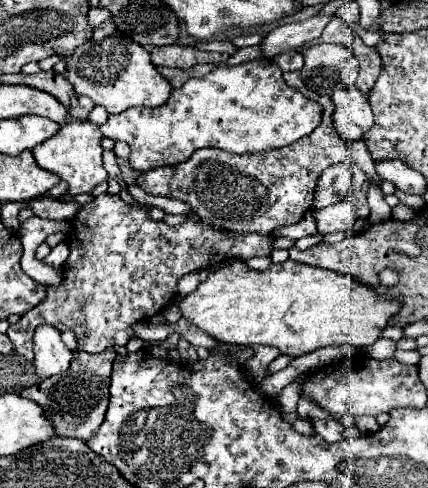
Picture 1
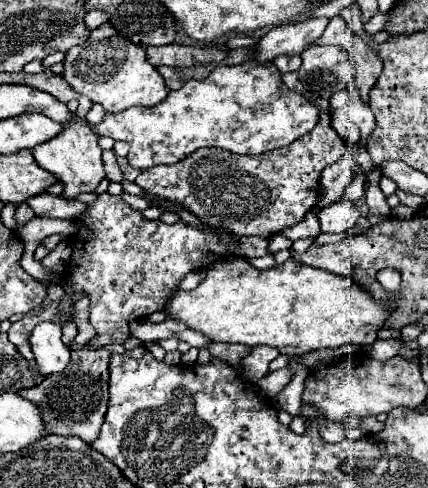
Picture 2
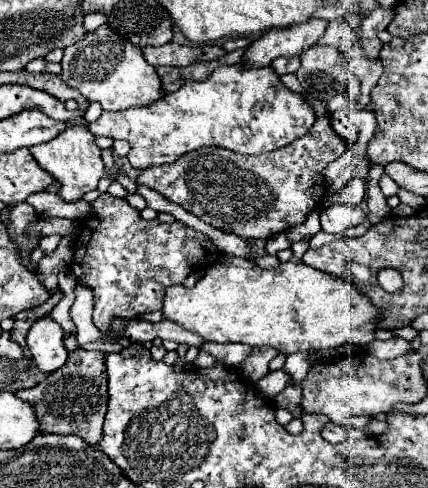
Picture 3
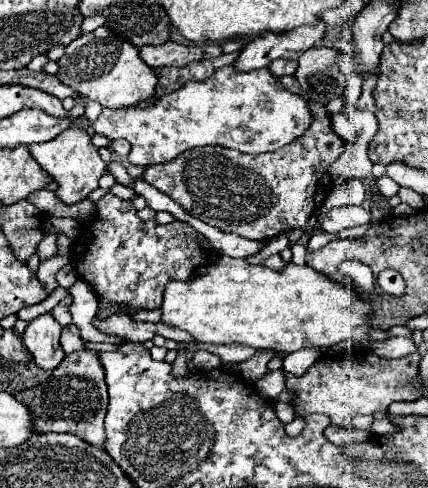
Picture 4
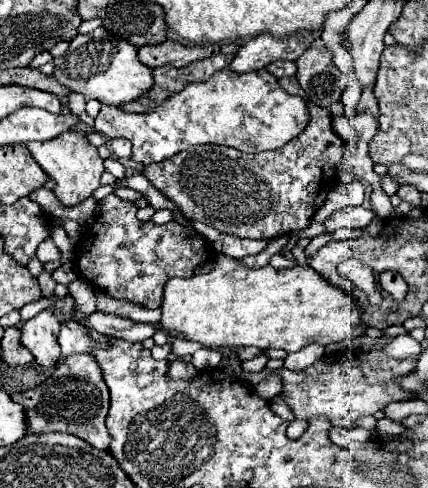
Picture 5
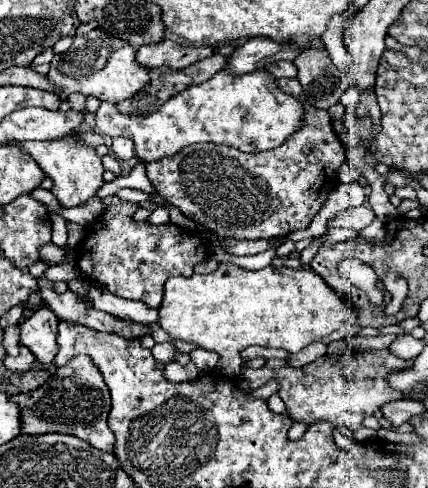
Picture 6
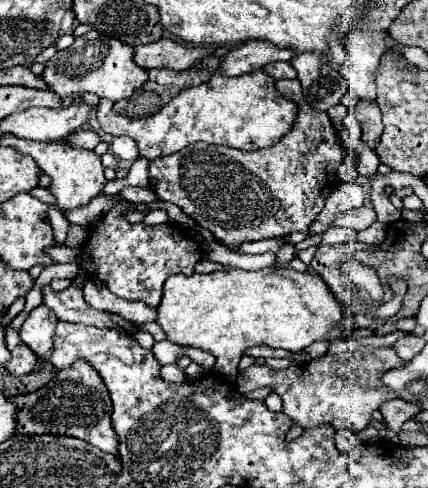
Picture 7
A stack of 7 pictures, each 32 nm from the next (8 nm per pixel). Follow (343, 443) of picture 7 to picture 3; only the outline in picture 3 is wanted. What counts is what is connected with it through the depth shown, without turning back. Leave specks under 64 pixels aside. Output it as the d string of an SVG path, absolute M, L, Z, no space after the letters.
M328 422L324 428L322 428L322 436L332 442L332 444L342 444L344 440L348 440L348 430L340 424L332 424Z

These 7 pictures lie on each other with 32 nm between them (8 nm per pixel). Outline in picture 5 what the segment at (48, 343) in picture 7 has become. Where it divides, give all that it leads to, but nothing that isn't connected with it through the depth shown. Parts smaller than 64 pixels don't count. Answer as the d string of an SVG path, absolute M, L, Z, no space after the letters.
M42 310L22 326L22 344L44 368L52 368L60 356L60 346L56 340L58 332L60 322L52 310Z

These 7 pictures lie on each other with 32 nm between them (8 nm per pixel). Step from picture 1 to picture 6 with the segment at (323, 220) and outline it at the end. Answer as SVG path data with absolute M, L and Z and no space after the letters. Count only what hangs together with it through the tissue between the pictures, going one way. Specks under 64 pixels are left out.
M366 206L348 208L348 210L340 212L334 220L330 220L330 222L328 222L328 228L344 226L344 228L352 228L352 230L360 232L360 230L364 230L374 218L376 218L376 214L374 214L372 208L366 208Z

